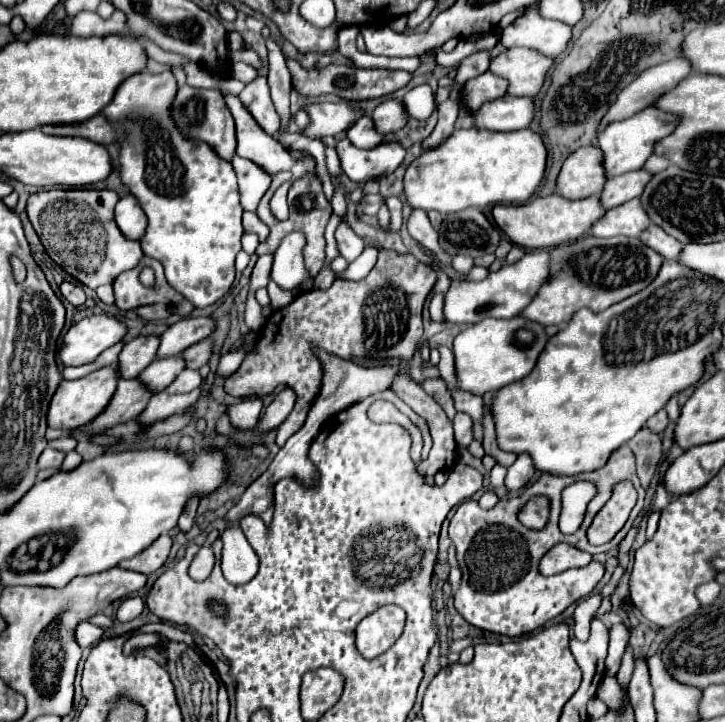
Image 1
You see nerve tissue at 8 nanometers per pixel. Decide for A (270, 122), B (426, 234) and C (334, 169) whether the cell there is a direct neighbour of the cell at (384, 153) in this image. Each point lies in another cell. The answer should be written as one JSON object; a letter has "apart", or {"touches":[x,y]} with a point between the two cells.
{"A":"apart","B":"apart","C":{"touches":[339,160]}}

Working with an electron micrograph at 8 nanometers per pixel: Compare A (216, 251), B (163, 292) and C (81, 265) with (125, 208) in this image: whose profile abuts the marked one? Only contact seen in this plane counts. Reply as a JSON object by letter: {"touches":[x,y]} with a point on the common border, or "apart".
{"A":{"touches":[143,211]},"B":"apart","C":{"touches":[118,225]}}

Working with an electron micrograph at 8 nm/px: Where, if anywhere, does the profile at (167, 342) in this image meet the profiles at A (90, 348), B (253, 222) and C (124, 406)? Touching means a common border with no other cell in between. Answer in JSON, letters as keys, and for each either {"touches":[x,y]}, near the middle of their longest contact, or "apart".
{"A":"apart","B":"apart","C":"apart"}

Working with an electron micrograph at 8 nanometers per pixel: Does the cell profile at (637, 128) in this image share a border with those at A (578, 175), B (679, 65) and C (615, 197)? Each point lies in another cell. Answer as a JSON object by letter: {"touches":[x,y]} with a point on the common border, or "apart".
{"A":{"touches":[602,160]},"B":{"touches":[626,117]},"C":{"touches":[624,173]}}

